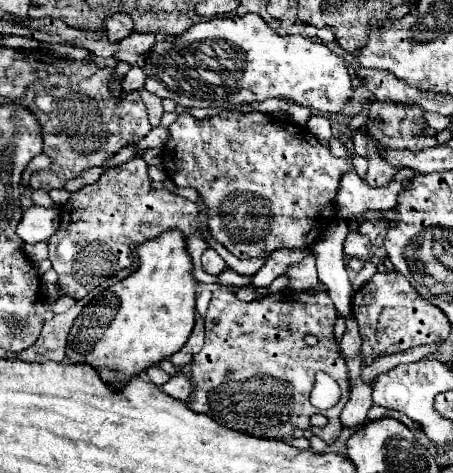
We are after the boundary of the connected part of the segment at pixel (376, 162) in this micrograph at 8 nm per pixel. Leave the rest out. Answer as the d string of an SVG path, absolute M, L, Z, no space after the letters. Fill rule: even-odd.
M368 156L370 168L366 174L366 184L368 186L386 186L396 172L392 172L392 168L388 168L388 164L384 164L384 160L380 160L380 156Z

